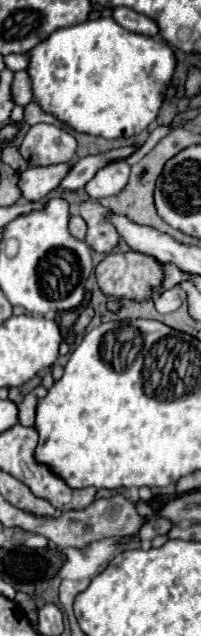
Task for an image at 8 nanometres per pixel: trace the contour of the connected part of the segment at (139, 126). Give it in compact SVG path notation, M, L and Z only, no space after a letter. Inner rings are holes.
M97 18L61 28L39 42L29 52L27 72L33 80L35 102L39 102L45 112L51 112L79 132L113 140L141 134L157 118L163 104L163 90L173 80L175 64L173 50L161 38L127 32L113 18Z

